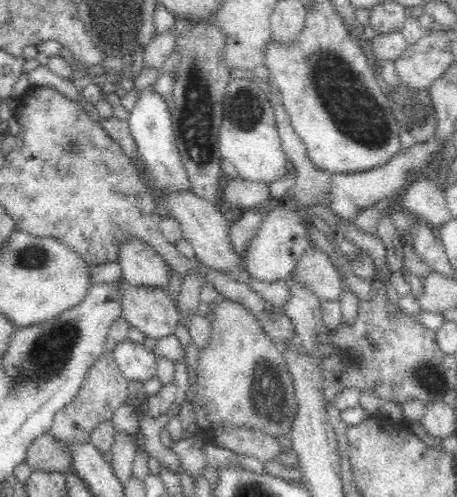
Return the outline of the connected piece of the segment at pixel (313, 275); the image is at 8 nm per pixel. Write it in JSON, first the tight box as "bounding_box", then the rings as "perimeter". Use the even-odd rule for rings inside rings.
{"bounding_box":[293,242,346,302],"perimeter":[[[313,242],[310,243],[312,246],[306,250],[306,254],[302,254],[293,270],[297,274],[297,280],[317,296],[320,302],[339,300],[340,293],[346,285],[340,281],[336,265],[322,249]]]}

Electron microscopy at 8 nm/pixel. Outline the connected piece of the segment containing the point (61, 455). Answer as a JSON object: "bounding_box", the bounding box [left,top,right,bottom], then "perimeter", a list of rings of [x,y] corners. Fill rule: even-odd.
{"bounding_box":[25,432,72,473],"perimeter":[[[48,432],[38,438],[29,449],[25,463],[32,471],[65,473],[70,469],[72,459],[67,446],[56,441]]]}

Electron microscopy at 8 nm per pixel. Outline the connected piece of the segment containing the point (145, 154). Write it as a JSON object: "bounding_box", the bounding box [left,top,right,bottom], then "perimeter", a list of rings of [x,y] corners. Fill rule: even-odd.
{"bounding_box":[126,86,190,193],"perimeter":[[[152,86],[144,87],[126,121],[136,142],[138,157],[146,163],[146,168],[155,184],[166,193],[175,193],[176,191],[183,193],[186,189],[190,191],[188,173],[186,173],[180,158],[170,110],[164,97],[156,92]]]}

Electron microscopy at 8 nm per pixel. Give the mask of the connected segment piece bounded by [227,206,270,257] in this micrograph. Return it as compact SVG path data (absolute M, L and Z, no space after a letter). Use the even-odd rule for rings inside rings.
M264 206L264 210L251 211L245 210L239 213L236 220L234 220L228 231L228 238L233 252L242 255L246 252L249 242L255 237L255 234L260 228L260 223L268 212L268 206Z

